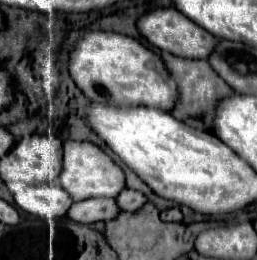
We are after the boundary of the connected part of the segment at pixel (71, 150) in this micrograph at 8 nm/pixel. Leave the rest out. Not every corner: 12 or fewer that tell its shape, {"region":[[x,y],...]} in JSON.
{"region":[[67,140],[61,188],[75,200],[115,198],[123,170],[95,144]]}

